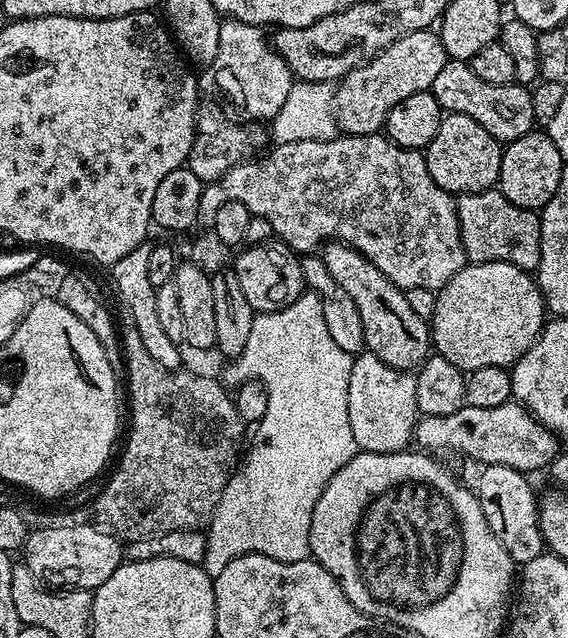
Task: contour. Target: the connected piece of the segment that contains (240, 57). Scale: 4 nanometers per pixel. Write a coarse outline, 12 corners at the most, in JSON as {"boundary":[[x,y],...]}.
{"boundary":[[224,20],[203,67],[249,119],[270,120],[294,75],[265,31]]}

